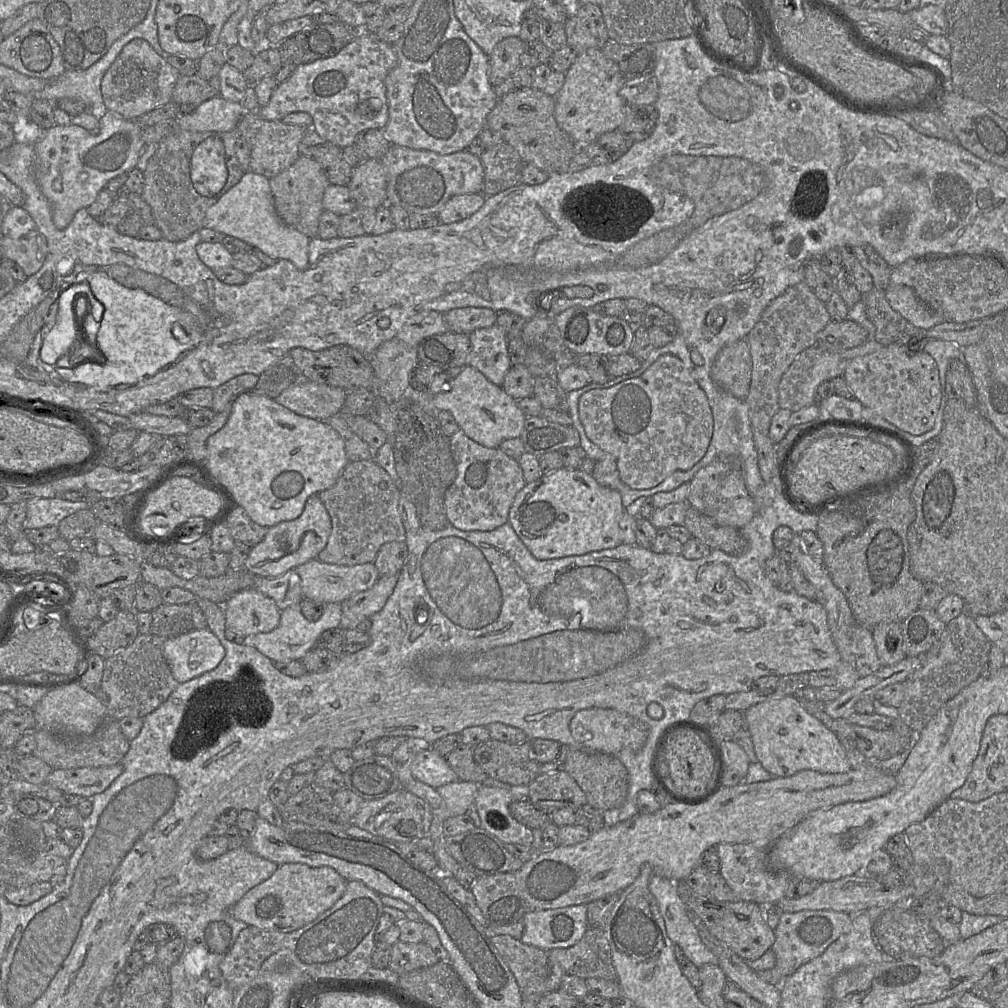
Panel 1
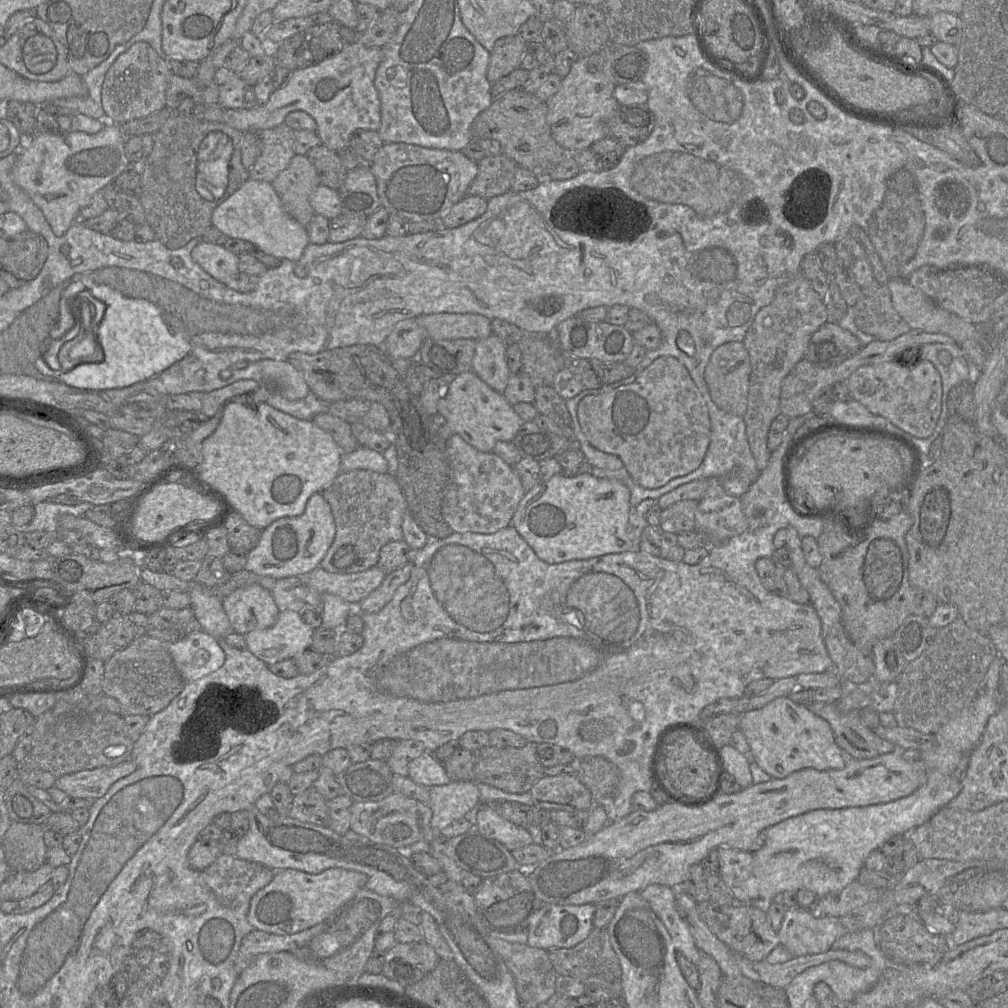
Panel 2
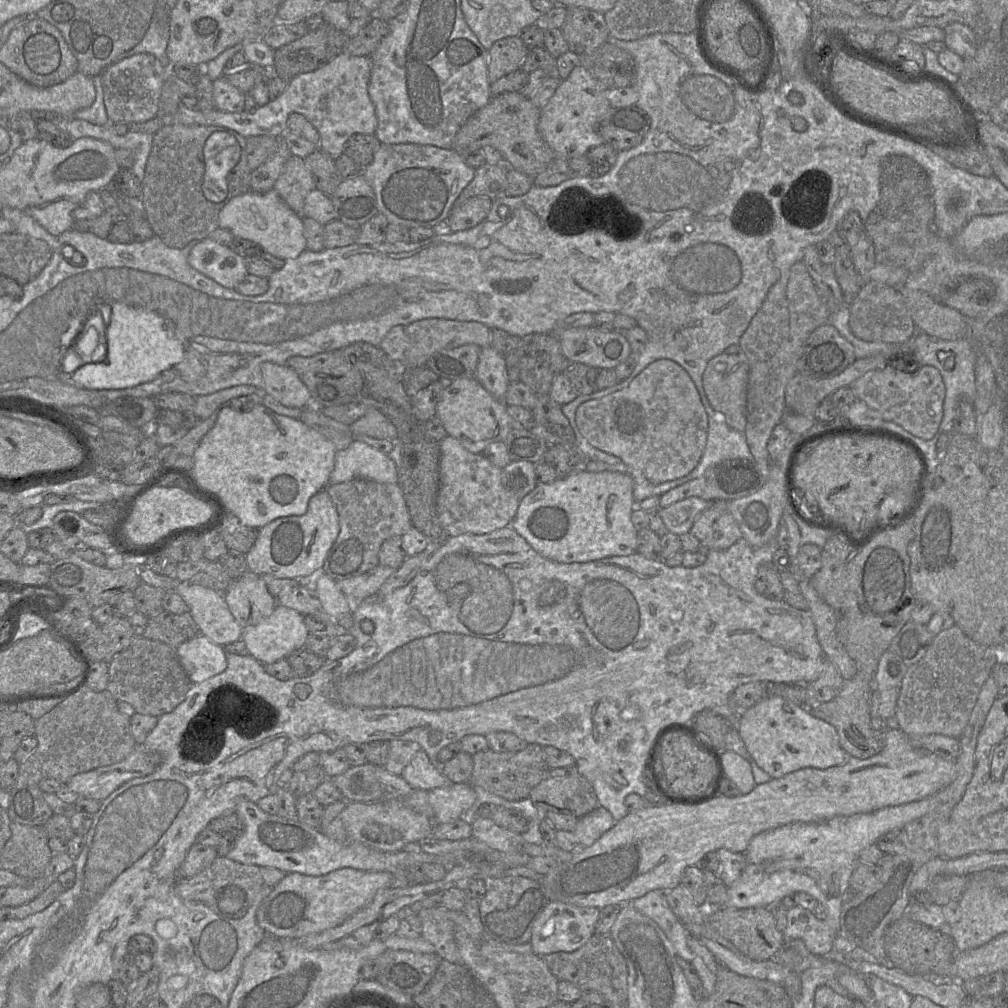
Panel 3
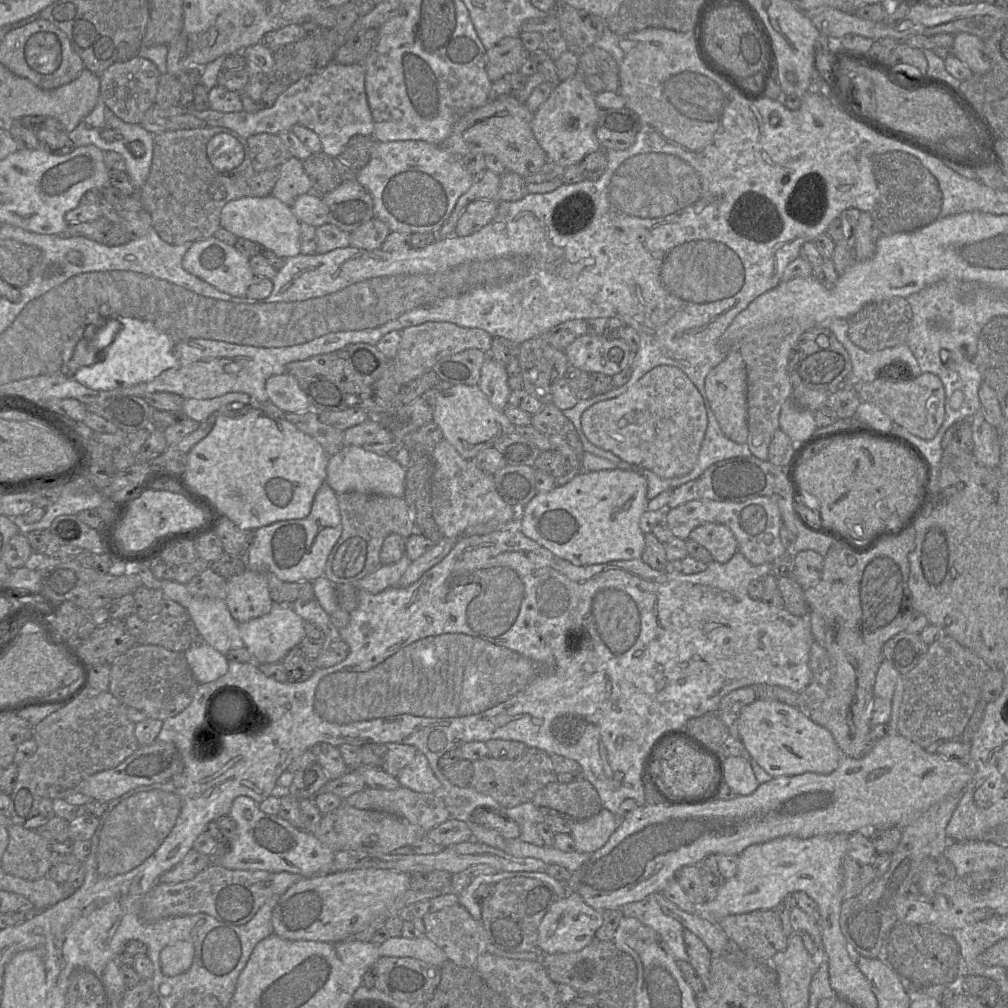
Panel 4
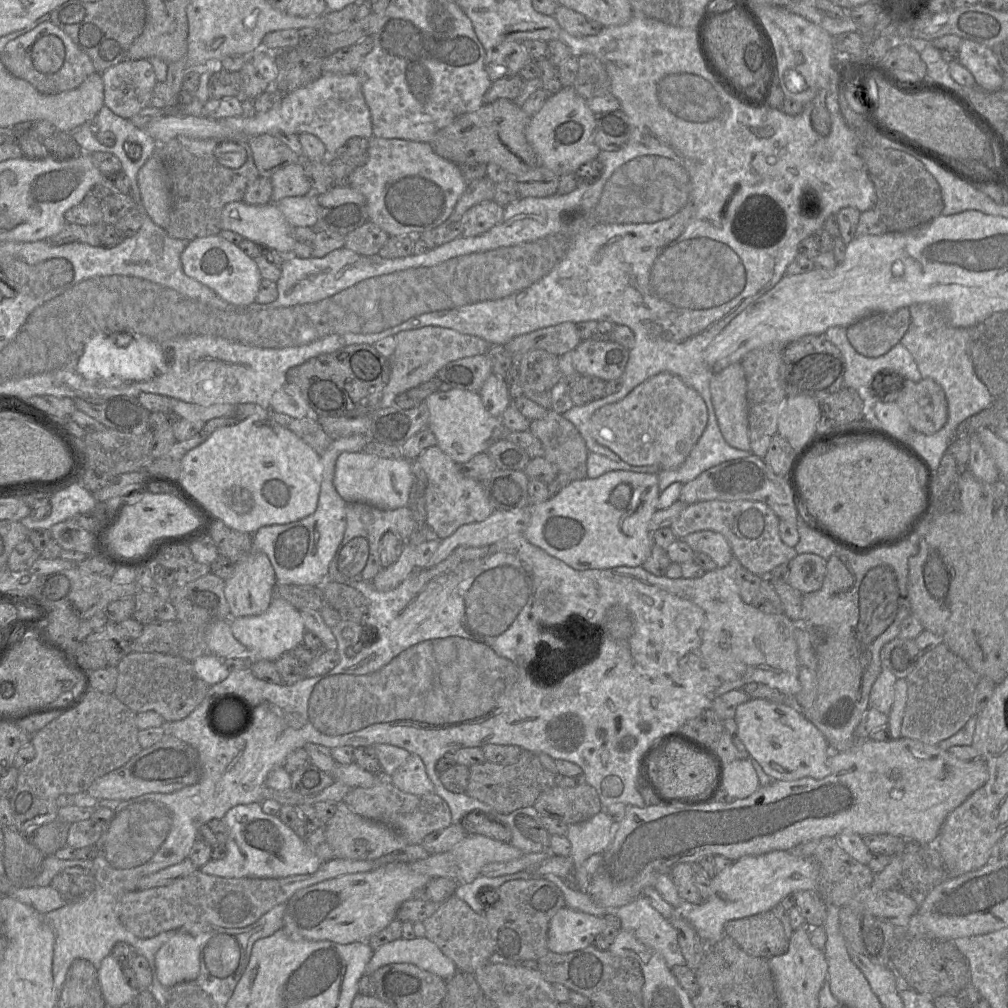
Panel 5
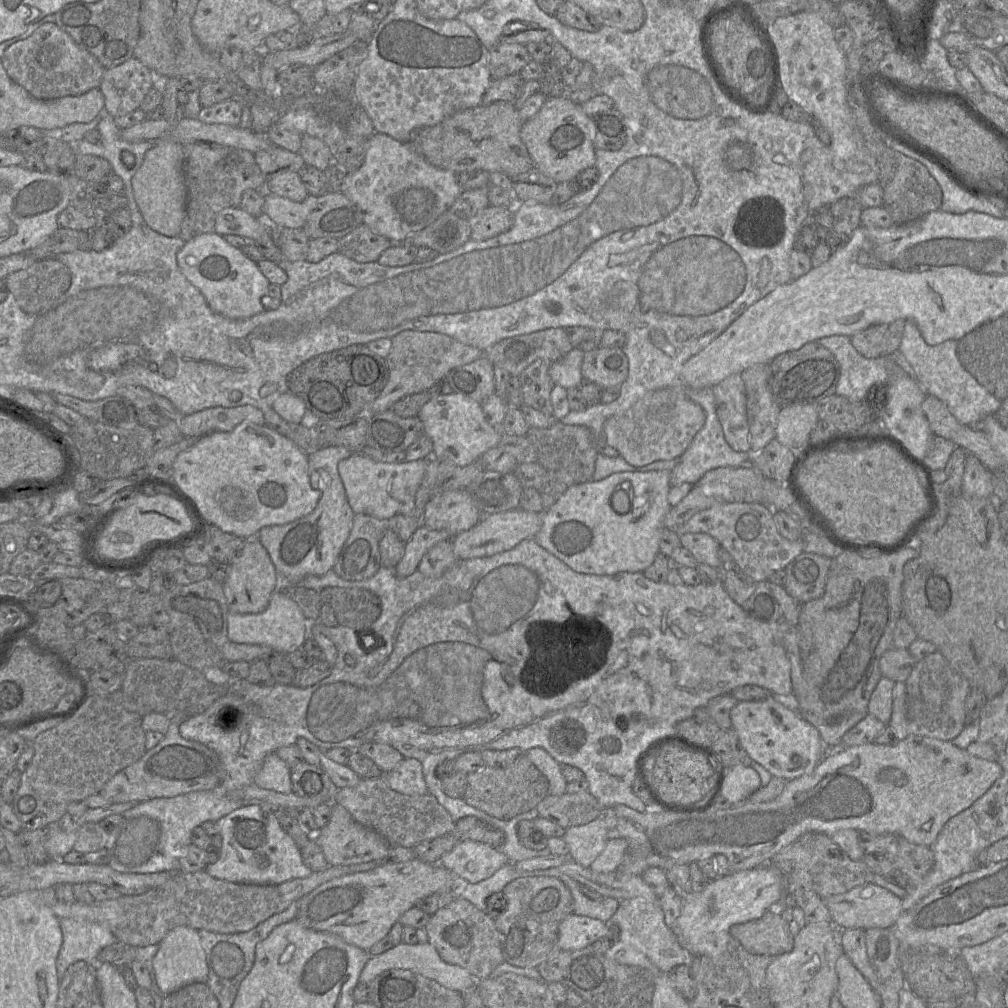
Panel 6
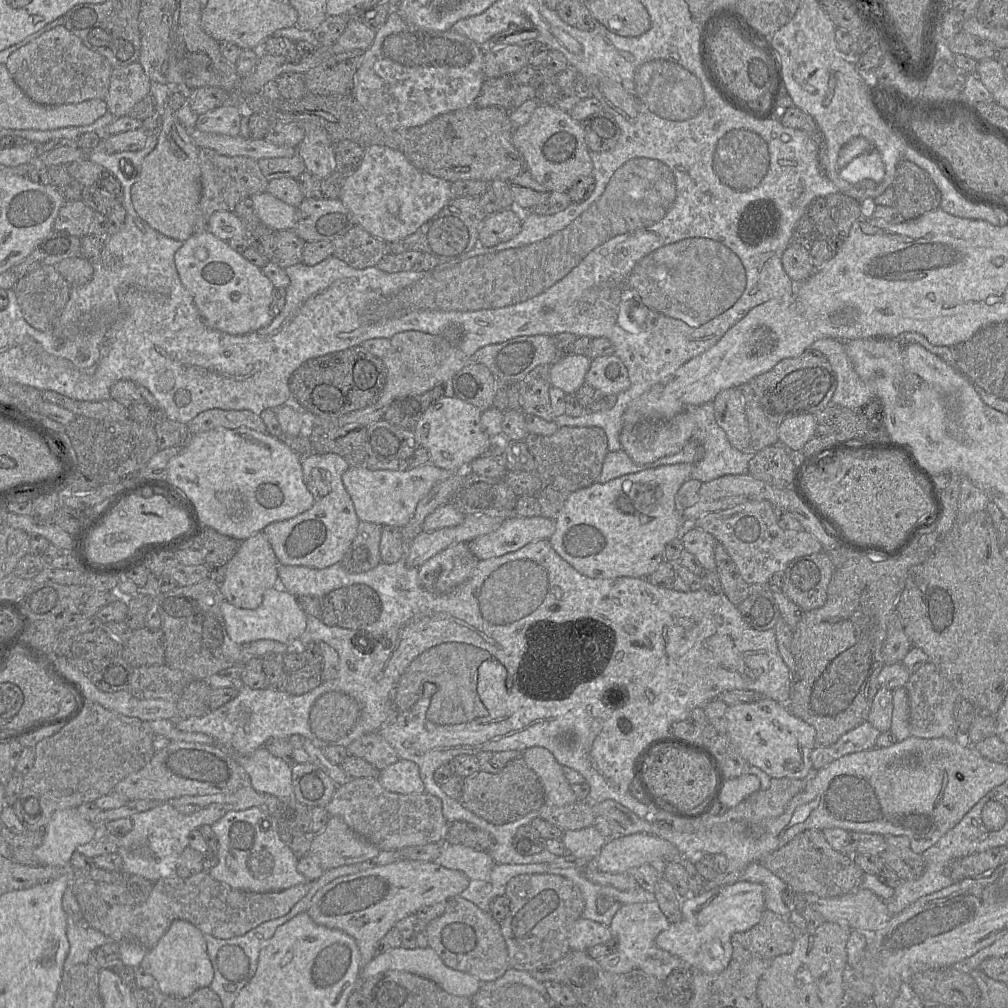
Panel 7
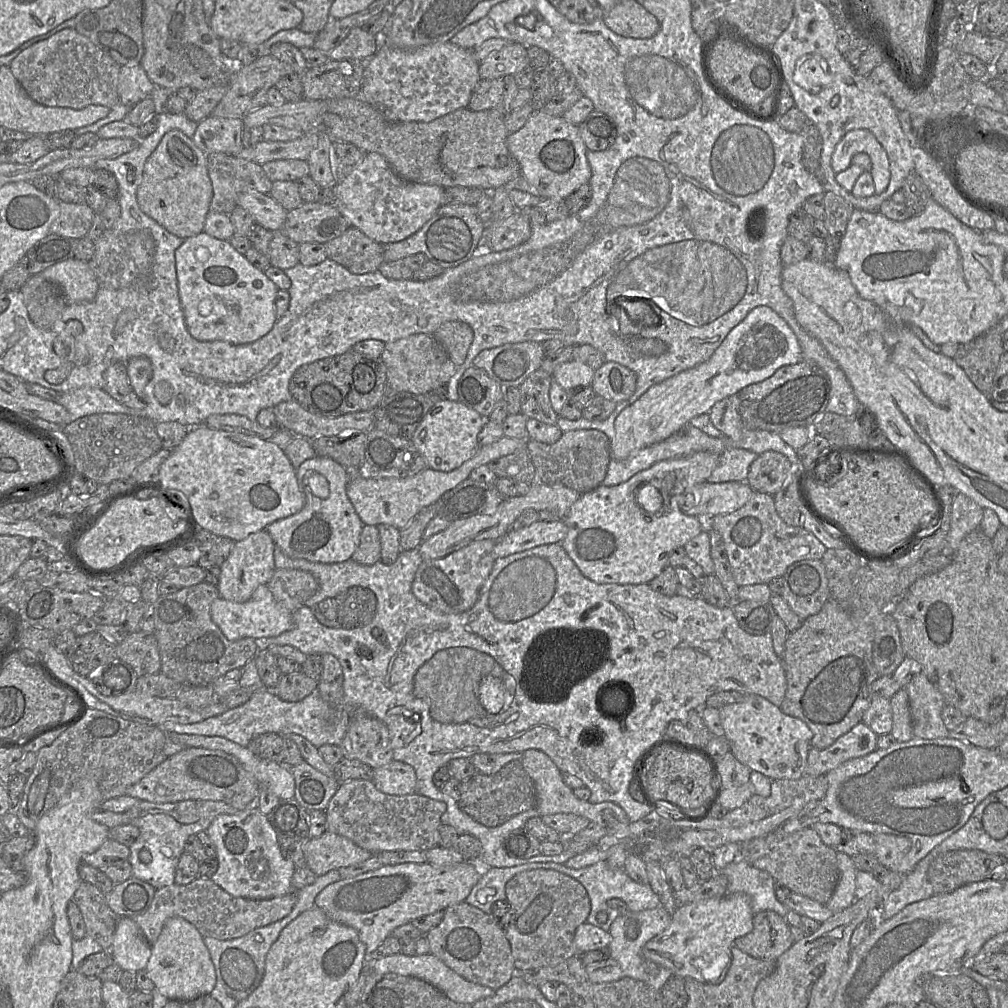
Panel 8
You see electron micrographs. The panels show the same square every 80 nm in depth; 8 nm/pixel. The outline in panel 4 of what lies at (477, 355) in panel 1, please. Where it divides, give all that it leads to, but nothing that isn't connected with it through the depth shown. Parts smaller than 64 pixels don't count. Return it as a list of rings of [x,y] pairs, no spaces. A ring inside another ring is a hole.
[[[488,355],[482,365],[478,383],[479,389],[489,402],[499,410],[504,410],[508,406],[508,398],[511,392],[505,366]]]

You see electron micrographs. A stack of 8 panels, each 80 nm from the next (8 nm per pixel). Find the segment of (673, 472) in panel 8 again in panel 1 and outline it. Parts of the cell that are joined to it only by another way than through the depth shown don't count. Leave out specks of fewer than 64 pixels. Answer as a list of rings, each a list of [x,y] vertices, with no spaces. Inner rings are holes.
[[[562,467],[526,483],[514,498],[508,523],[536,559],[550,560],[623,544],[619,522],[624,513],[618,491],[600,485],[593,475],[581,469]]]

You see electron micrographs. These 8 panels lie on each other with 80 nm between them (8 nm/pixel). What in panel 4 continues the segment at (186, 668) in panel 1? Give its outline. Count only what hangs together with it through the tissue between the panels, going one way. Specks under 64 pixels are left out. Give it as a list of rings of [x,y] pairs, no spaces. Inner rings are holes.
[[[203,641],[194,643],[184,655],[199,684],[215,681],[228,671],[225,654]]]

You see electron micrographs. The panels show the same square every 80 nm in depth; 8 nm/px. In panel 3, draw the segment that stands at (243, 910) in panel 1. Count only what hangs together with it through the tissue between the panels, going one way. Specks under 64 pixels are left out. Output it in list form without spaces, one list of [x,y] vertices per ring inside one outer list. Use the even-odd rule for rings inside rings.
[[[342,868],[323,876],[287,873],[259,905],[256,918],[268,937],[298,939],[342,924],[368,906],[379,890],[393,887],[393,875]]]

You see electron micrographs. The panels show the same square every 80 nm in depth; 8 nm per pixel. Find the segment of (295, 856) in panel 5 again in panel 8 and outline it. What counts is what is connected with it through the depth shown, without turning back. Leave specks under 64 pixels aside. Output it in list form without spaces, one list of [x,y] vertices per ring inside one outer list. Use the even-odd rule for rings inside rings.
[[[257,807],[247,808],[235,814],[219,815],[212,821],[206,832],[216,846],[218,859],[218,869],[211,879],[230,895],[252,900],[264,900],[296,891],[292,885],[292,876],[296,867],[282,855],[273,826],[267,816],[262,814]]]

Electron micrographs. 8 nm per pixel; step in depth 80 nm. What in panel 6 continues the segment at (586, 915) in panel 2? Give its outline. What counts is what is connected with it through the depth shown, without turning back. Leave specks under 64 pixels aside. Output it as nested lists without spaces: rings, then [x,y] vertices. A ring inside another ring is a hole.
[[[571,914],[559,925],[558,949],[577,951],[591,946],[610,932],[610,925],[598,919]]]

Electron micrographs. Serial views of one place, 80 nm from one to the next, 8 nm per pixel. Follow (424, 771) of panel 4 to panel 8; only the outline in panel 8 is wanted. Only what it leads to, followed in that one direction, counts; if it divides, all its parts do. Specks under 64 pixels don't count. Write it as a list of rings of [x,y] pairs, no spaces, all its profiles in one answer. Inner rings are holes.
[[[393,759],[389,764],[374,769],[372,781],[376,788],[385,794],[418,794],[416,772],[405,762]]]

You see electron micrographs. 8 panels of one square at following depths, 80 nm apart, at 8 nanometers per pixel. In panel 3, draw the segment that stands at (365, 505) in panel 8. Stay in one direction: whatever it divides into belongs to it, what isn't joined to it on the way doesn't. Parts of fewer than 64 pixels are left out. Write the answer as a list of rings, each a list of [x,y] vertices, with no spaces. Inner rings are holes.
[[[355,439],[346,449],[336,452],[329,484],[354,478],[395,484],[398,481],[398,469],[388,455]]]

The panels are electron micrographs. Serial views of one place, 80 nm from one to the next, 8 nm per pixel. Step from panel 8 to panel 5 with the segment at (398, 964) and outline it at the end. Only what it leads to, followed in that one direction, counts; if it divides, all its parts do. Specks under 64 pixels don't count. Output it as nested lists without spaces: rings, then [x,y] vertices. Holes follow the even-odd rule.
[[[426,937],[403,938],[386,943],[374,951],[364,975],[372,975],[378,968],[393,963],[409,963],[449,980],[458,970],[455,963]]]

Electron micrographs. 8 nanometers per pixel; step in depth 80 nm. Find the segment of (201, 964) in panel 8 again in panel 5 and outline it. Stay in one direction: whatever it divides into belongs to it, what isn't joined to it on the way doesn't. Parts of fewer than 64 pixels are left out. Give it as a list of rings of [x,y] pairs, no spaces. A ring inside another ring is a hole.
[[[176,931],[155,955],[159,982],[171,987],[194,981],[200,972],[200,951],[195,938],[185,931]]]

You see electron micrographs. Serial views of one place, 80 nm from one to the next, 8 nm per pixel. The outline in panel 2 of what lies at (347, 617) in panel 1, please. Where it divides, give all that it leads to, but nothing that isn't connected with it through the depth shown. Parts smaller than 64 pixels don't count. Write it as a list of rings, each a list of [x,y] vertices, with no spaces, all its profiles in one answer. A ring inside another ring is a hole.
[[[408,562],[386,574],[382,583],[358,603],[357,610],[360,613],[373,613],[381,610],[392,599],[397,588],[408,581],[411,570],[412,564]]]

